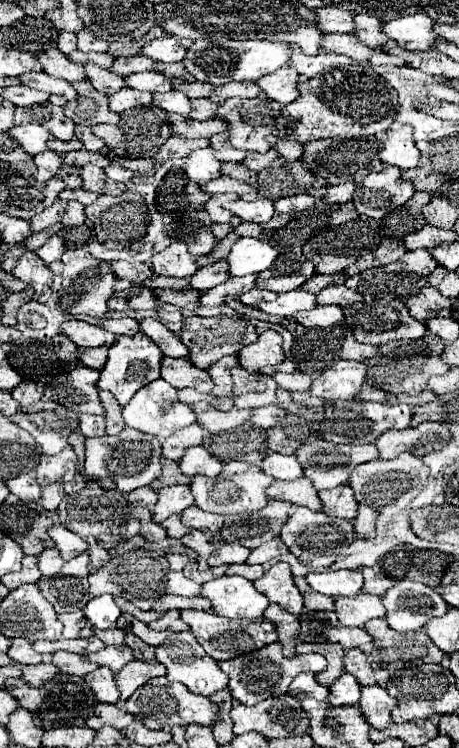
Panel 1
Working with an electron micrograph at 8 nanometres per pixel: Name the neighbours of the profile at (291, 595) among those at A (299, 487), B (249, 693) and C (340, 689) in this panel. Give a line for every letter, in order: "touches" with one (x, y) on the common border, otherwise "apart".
A: apart
B: apart
C: apart

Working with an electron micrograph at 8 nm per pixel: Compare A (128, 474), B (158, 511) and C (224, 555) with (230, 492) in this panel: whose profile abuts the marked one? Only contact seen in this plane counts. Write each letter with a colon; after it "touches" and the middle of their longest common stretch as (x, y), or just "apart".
A: apart
B: touches (191, 494)
C: apart

